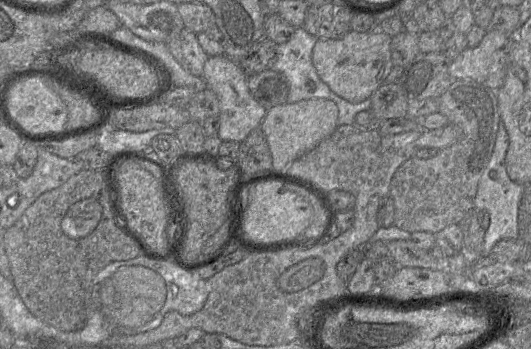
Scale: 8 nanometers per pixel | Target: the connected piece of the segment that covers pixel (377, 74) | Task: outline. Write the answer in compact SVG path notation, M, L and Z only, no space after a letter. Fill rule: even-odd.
M376 29L371 32L350 30L338 39L317 39L311 54L313 67L334 94L350 103L360 103L370 99L392 69L391 38Z

